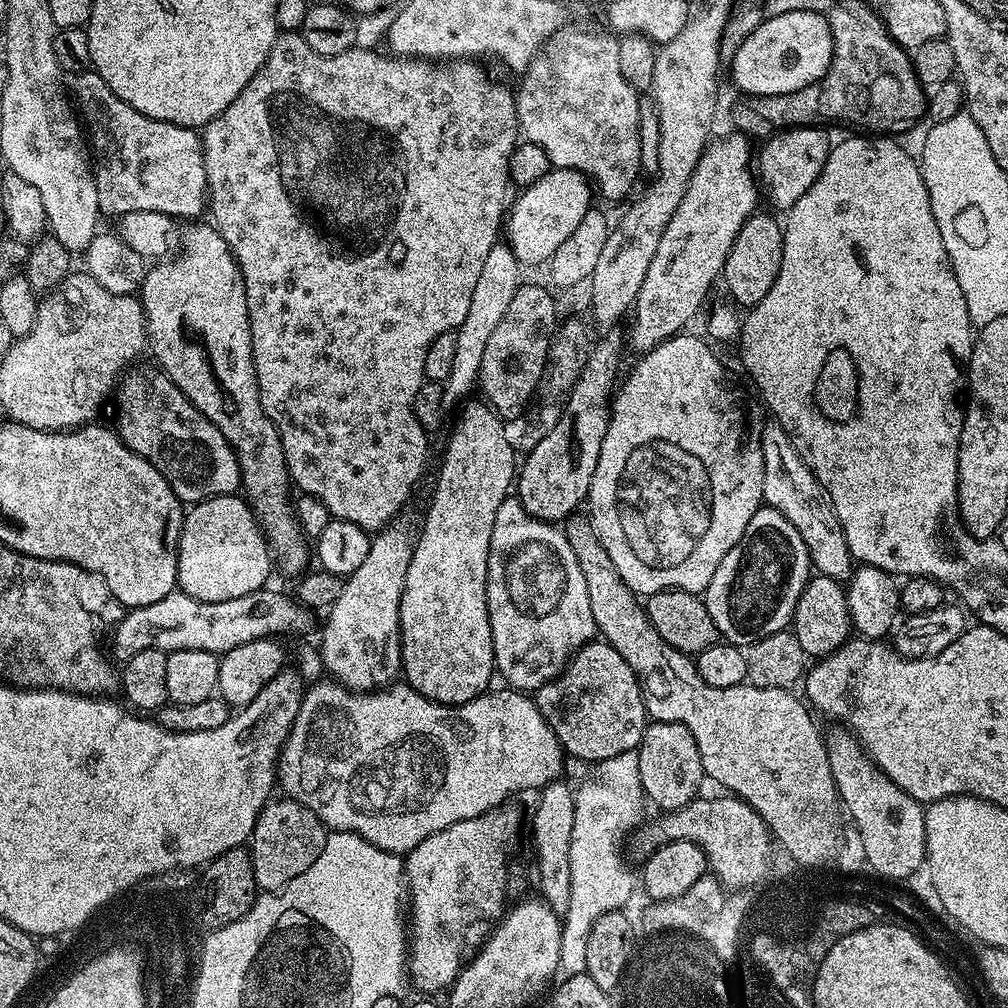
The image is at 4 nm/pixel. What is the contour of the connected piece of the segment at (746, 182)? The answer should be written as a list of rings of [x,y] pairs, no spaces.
[[[731,134],[725,140],[709,143],[700,155],[698,166],[686,186],[686,194],[682,194],[682,202],[678,202],[678,210],[666,222],[666,230],[662,230],[662,239],[658,241],[658,250],[654,250],[654,259],[650,261],[650,270],[646,270],[646,279],[642,282],[642,290],[638,290],[638,298],[630,313],[632,329],[626,332],[626,344],[643,354],[654,350],[671,336],[683,333],[684,328],[700,312],[712,283],[721,279],[726,262],[726,254],[730,254],[730,246],[734,246],[734,238],[738,238],[738,230],[742,230],[749,216],[757,211],[756,188],[758,180],[753,169],[748,169],[749,137],[743,134]]]

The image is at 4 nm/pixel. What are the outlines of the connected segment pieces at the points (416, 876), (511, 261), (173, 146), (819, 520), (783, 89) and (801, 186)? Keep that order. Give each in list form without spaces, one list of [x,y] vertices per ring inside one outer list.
[[[501,806],[482,814],[478,818],[466,818],[430,834],[414,850],[407,853],[404,860],[404,879],[406,881],[406,900],[412,903],[410,916],[410,935],[406,940],[406,972],[421,988],[421,993],[436,994],[451,989],[452,983],[465,963],[479,952],[484,941],[492,935],[492,929],[500,923],[506,911],[504,883],[507,866],[513,855],[512,847],[520,836],[520,812],[516,808]]]
[[[498,242],[492,247],[490,254],[486,254],[486,263],[478,273],[478,283],[474,285],[474,298],[470,298],[470,310],[466,310],[466,318],[462,318],[462,326],[455,331],[458,338],[457,353],[454,354],[454,363],[448,379],[443,381],[445,405],[451,406],[456,403],[459,405],[465,398],[473,395],[472,387],[474,389],[477,387],[482,354],[486,354],[490,334],[494,334],[498,322],[506,318],[506,310],[510,306],[510,301],[520,289],[522,283],[520,270],[522,270],[522,263],[507,243]]]
[[[94,70],[78,72],[71,77],[70,96],[94,157],[98,206],[105,217],[121,218],[132,211],[158,211],[173,218],[196,218],[203,208],[205,211],[209,203],[208,179],[204,169],[204,145],[197,129],[155,120],[134,110],[134,106],[122,102]]]
[[[775,422],[765,423],[760,430],[762,442],[762,494],[763,503],[767,507],[778,510],[802,534],[802,542],[806,542],[806,550],[812,559],[812,567],[821,576],[829,576],[844,582],[852,575],[854,561],[852,551],[846,542],[846,534],[842,530],[842,522],[838,522],[832,503],[824,495],[824,487],[818,482],[816,475],[802,462],[796,452],[792,439],[786,430]]]
[[[796,7],[790,14],[764,18],[755,29],[737,43],[733,60],[737,93],[757,98],[786,95],[812,85],[819,85],[832,61],[832,31],[828,17]]]
[[[809,125],[777,131],[763,144],[756,165],[761,185],[763,189],[765,186],[774,205],[787,210],[802,198],[810,186],[814,186],[818,174],[822,174],[822,166],[826,166],[830,151],[830,139],[820,126]]]

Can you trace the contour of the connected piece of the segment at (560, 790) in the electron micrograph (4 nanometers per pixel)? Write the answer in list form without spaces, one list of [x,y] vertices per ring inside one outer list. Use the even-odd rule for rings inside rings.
[[[559,780],[559,781],[552,781],[549,784],[546,784],[541,788],[539,791],[538,802],[536,804],[536,808],[534,810],[534,814],[532,816],[532,838],[534,840],[534,848],[536,850],[536,862],[538,864],[538,876],[536,872],[536,882],[538,885],[538,882],[540,884],[540,890],[542,893],[541,897],[543,898],[544,902],[547,903],[553,910],[555,910],[558,914],[562,914],[566,909],[569,908],[569,902],[570,902],[570,837],[573,834],[574,830],[574,806],[575,806],[575,795],[573,792],[573,789],[570,787],[568,788],[565,784],[565,781]]]

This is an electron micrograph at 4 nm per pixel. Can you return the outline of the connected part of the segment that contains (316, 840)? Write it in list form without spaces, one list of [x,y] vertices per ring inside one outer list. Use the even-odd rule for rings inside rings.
[[[291,798],[283,799],[273,799],[265,804],[248,842],[255,882],[264,892],[280,891],[298,874],[308,870],[311,863],[322,854],[329,833],[324,823],[308,807]]]

